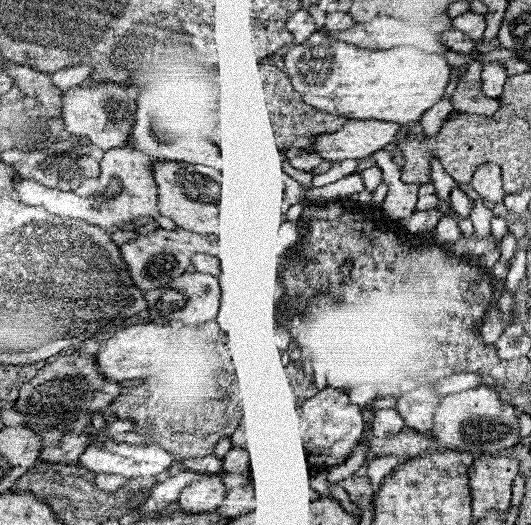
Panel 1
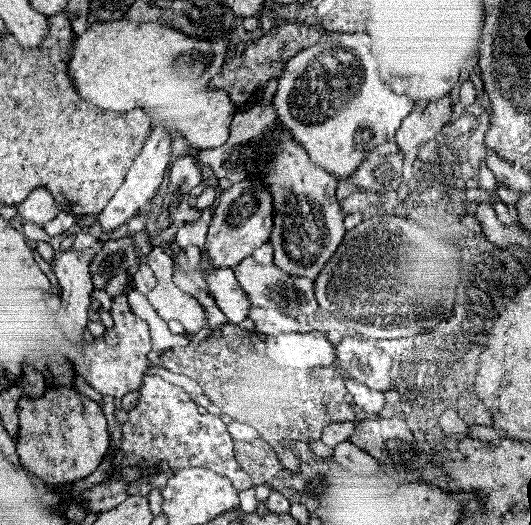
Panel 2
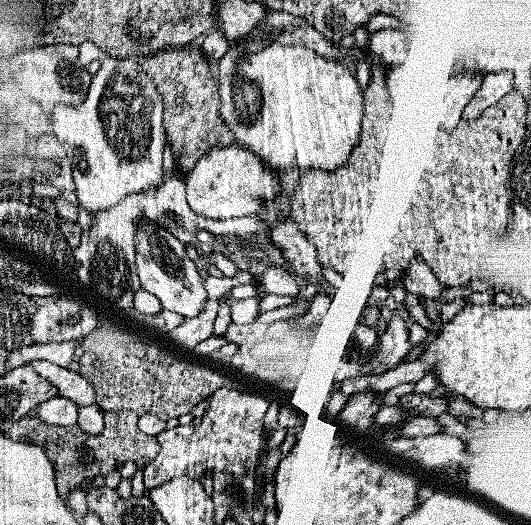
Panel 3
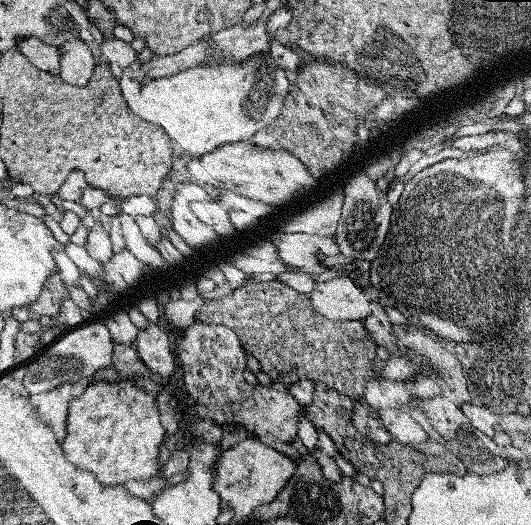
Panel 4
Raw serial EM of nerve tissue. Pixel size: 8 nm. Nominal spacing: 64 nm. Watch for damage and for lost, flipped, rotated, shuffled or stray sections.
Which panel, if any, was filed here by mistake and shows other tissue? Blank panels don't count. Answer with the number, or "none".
none

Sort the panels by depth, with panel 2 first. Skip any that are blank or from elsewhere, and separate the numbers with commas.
2, 3, 4, 1

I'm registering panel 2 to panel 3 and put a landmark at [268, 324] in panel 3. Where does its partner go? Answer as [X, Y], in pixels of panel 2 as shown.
[152, 258]

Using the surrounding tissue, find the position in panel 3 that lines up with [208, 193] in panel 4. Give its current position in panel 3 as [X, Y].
[249, 247]

